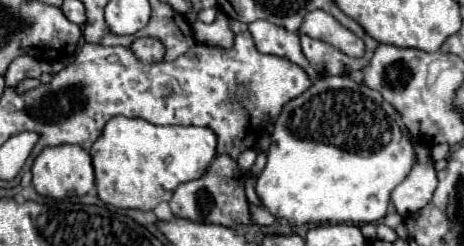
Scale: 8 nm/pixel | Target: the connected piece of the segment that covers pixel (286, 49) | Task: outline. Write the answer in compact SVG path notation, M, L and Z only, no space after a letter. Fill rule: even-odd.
M253 21L253 23L249 23L249 31L261 53L285 57L285 59L301 65L311 79L315 80L318 77L316 70L301 53L297 33L291 33L285 27L273 25L269 21Z

